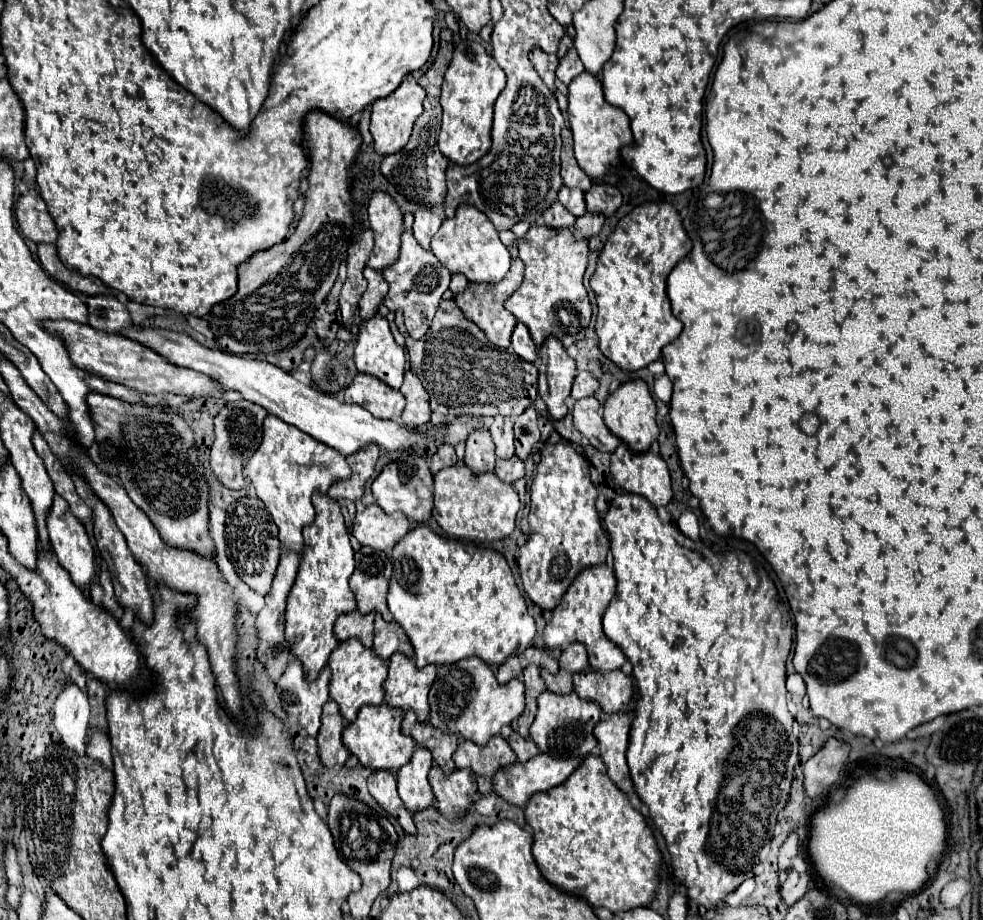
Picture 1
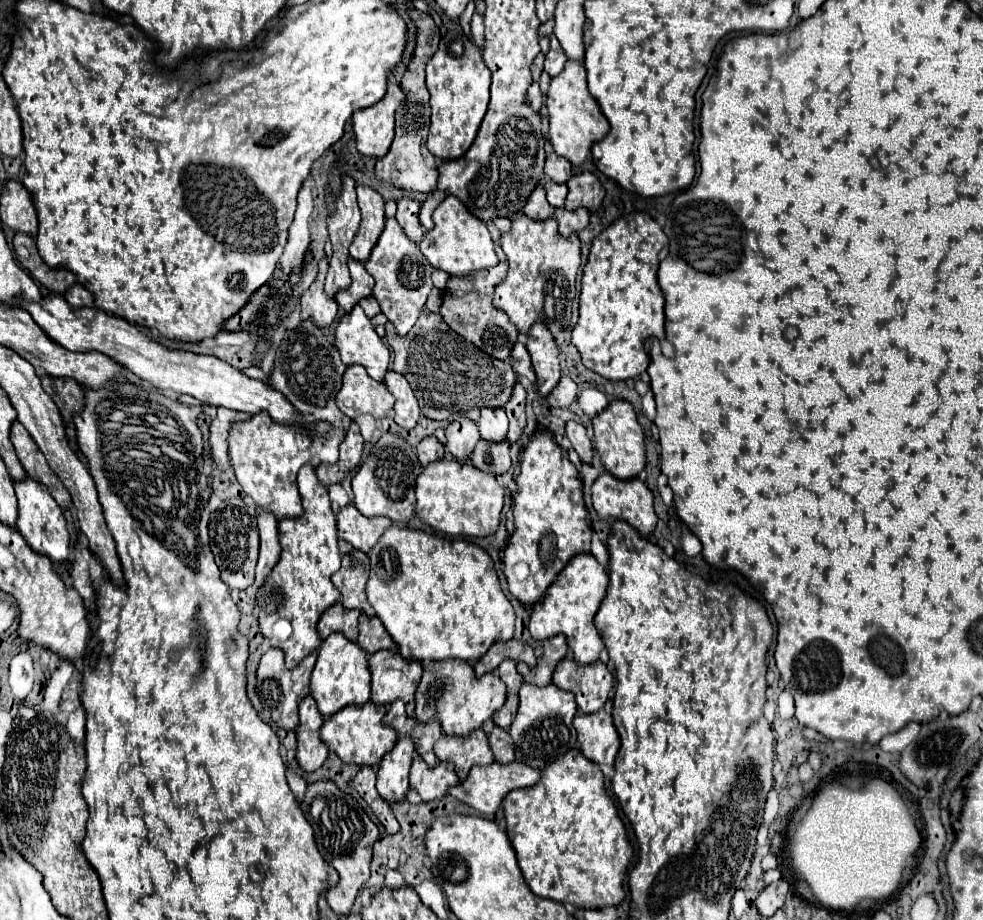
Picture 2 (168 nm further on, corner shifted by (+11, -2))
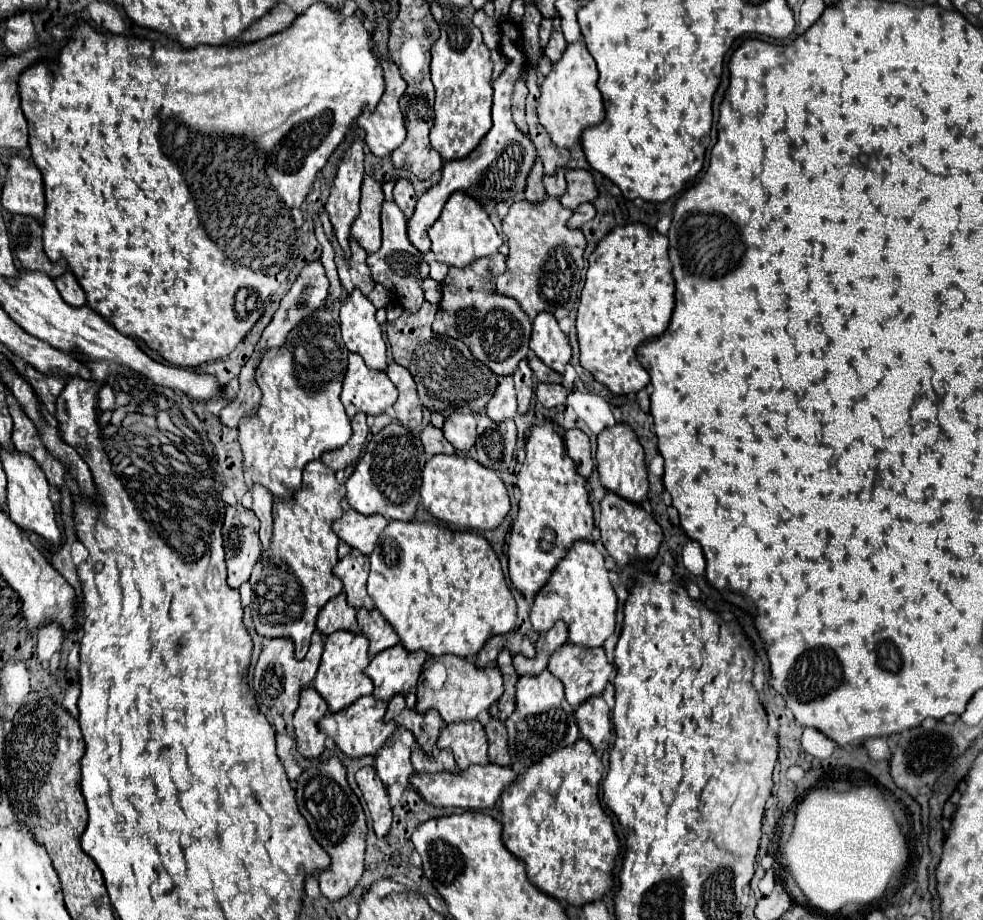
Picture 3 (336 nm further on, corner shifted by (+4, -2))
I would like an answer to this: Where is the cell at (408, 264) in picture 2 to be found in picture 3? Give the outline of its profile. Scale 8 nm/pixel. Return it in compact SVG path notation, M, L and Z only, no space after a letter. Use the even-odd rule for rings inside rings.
M383 201L383 205L381 205L381 229L383 229L383 245L379 251L375 251L367 257L367 265L371 269L371 275L377 283L387 287L391 297L403 309L415 311L425 301L421 283L423 283L423 279L429 277L427 259L407 239L407 219L405 219L403 211L393 201Z

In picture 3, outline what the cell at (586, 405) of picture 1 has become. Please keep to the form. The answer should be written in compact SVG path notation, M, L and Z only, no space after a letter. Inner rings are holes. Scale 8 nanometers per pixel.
M571 429L565 433L563 437L565 441L565 449L569 453L569 457L575 461L577 473L581 477L589 477L593 471L593 459L591 459L591 445L589 445L589 437L579 431L579 429Z

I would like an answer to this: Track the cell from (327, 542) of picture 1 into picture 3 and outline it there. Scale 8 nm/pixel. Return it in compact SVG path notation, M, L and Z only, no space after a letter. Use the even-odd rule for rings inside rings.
M319 459L309 461L303 469L303 485L291 499L273 499L273 537L269 549L263 551L253 567L249 579L253 601L249 609L255 631L267 639L289 637L295 643L297 659L303 659L309 649L319 609L343 589L333 575L333 567L339 561L339 537L331 531L331 523L341 515L341 487L335 471Z

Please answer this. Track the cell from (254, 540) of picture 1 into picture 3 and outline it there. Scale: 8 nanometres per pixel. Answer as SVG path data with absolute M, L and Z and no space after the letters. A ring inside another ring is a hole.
M231 505L225 509L223 539L225 539L225 561L227 561L227 583L239 589L241 583L249 581L253 565L261 557L261 543L257 537L259 519L251 509L243 505Z

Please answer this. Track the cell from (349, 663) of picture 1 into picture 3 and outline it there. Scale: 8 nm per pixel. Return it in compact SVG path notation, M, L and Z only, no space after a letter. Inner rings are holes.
M337 631L325 639L323 657L321 657L313 687L321 693L321 697L327 701L331 711L341 711L343 707L349 707L359 697L373 693L371 679L363 673L363 669L369 665L367 649L369 649L369 641L361 633Z

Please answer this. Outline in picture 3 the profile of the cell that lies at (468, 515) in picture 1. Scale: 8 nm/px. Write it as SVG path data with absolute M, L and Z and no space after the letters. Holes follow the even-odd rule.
M463 453L433 455L425 463L421 499L423 507L437 521L455 529L489 531L495 529L509 513L509 495L501 477L491 469L483 469L471 455Z

